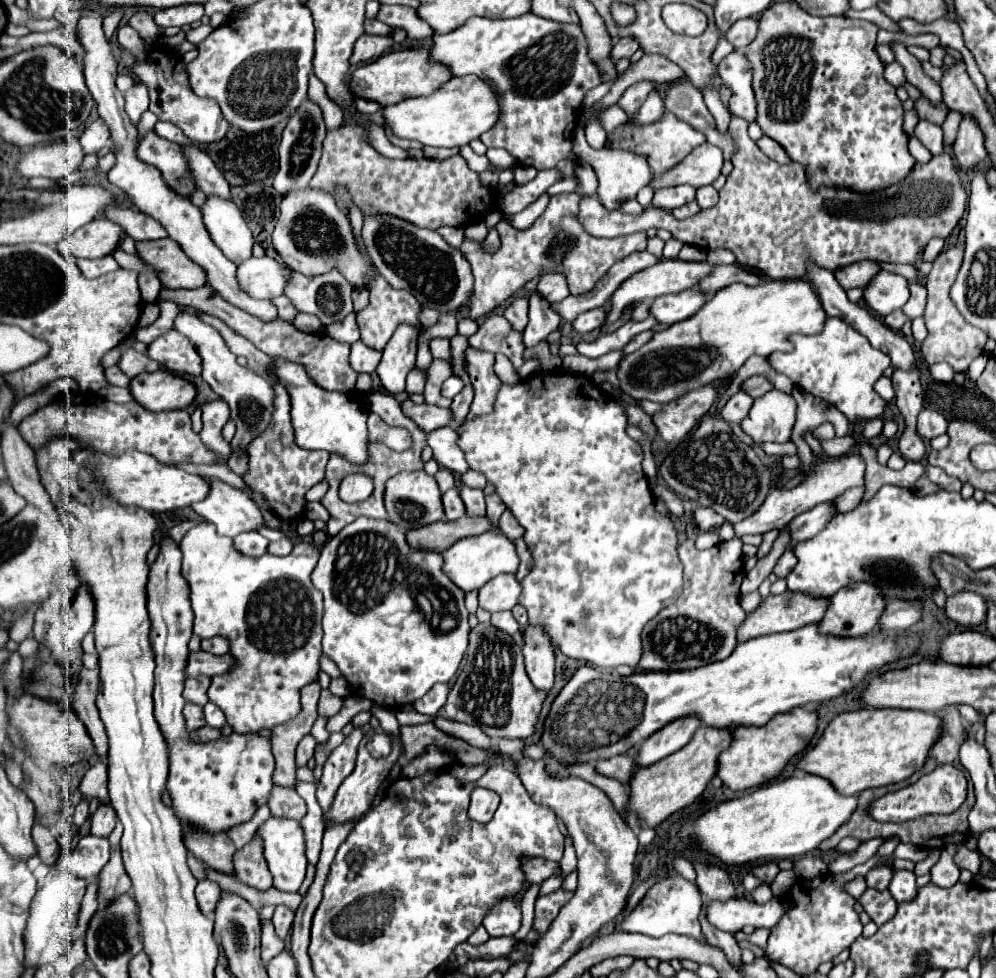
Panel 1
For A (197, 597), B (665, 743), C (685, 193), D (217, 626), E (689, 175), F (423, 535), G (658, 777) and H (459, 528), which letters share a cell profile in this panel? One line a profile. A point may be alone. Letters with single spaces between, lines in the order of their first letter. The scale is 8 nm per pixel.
A D
B
C
E
F H
G

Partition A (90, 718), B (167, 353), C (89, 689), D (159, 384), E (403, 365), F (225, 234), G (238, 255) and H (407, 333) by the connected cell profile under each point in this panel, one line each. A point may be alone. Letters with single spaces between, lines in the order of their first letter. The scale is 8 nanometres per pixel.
A C
B
D
E H
F G

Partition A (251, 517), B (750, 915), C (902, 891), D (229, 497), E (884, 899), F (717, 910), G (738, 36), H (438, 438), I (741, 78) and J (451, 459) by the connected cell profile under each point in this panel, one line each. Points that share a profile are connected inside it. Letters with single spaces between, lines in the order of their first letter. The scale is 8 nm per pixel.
A D
B F
C
E
G
H J
I

